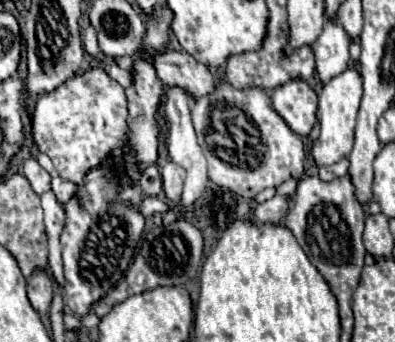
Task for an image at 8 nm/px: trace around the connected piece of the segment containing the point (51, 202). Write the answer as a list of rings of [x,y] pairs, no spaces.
[[[52,190],[44,192],[42,196],[42,210],[44,210],[44,224],[46,224],[46,232],[48,232],[48,248],[50,248],[50,254],[48,254],[48,262],[50,262],[50,270],[52,270],[52,276],[54,280],[64,286],[65,278],[62,274],[62,260],[60,260],[60,234],[62,234],[62,228],[64,228],[64,208],[62,204],[58,202],[58,198],[54,196]]]

